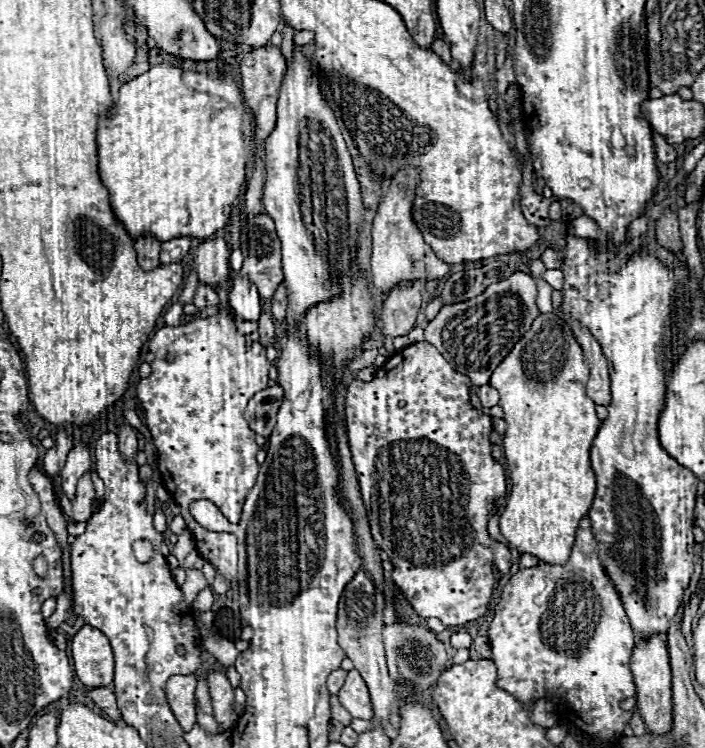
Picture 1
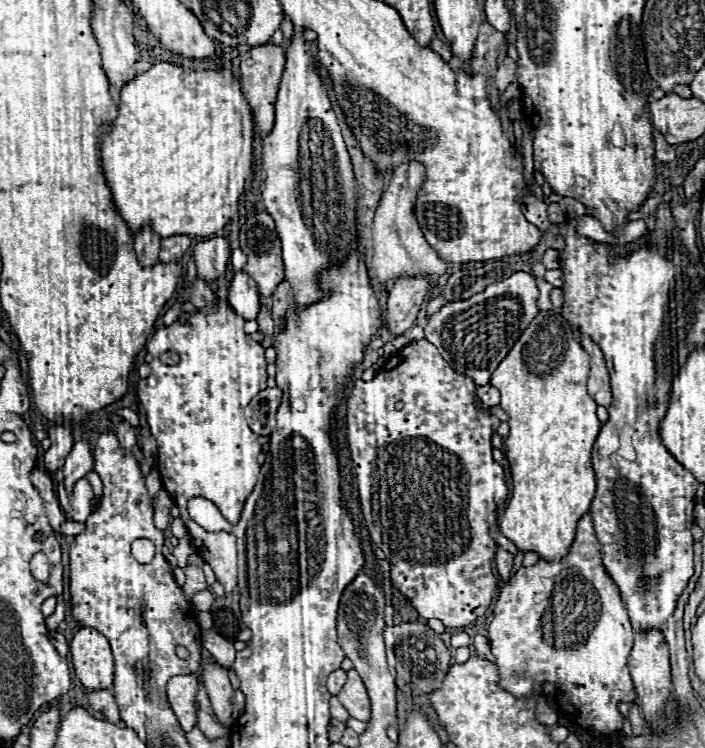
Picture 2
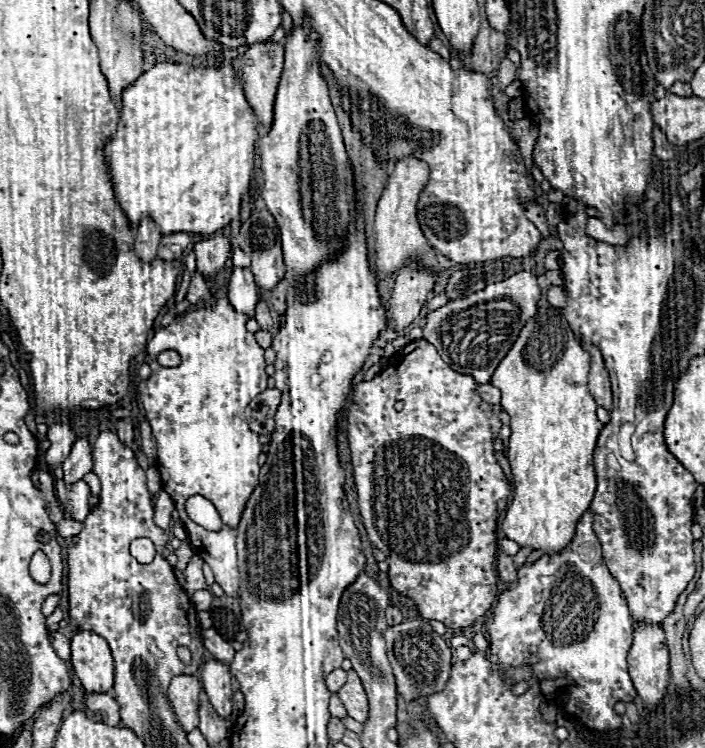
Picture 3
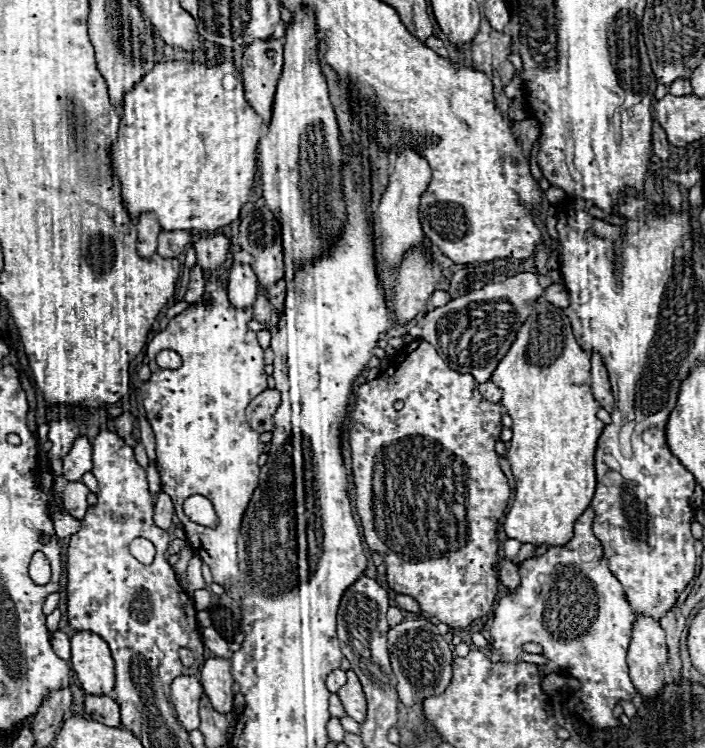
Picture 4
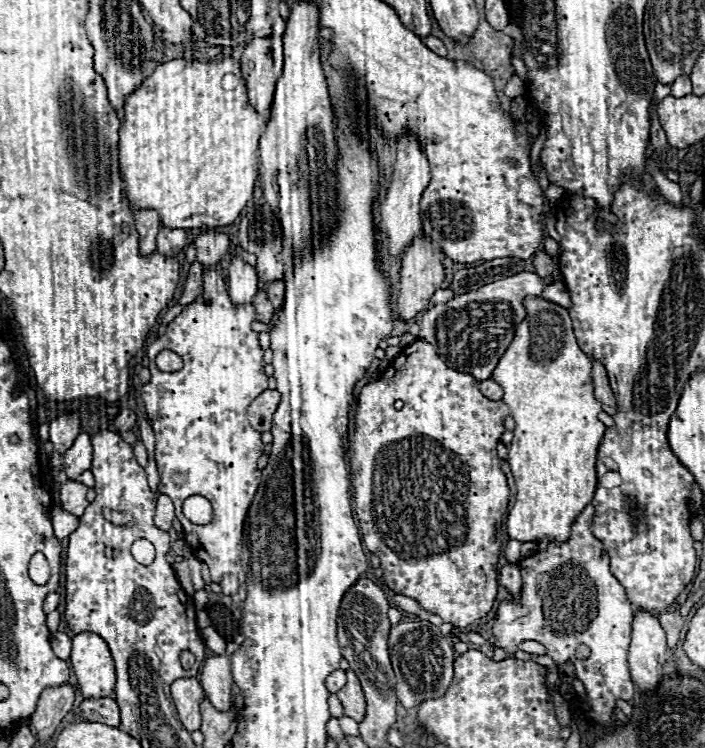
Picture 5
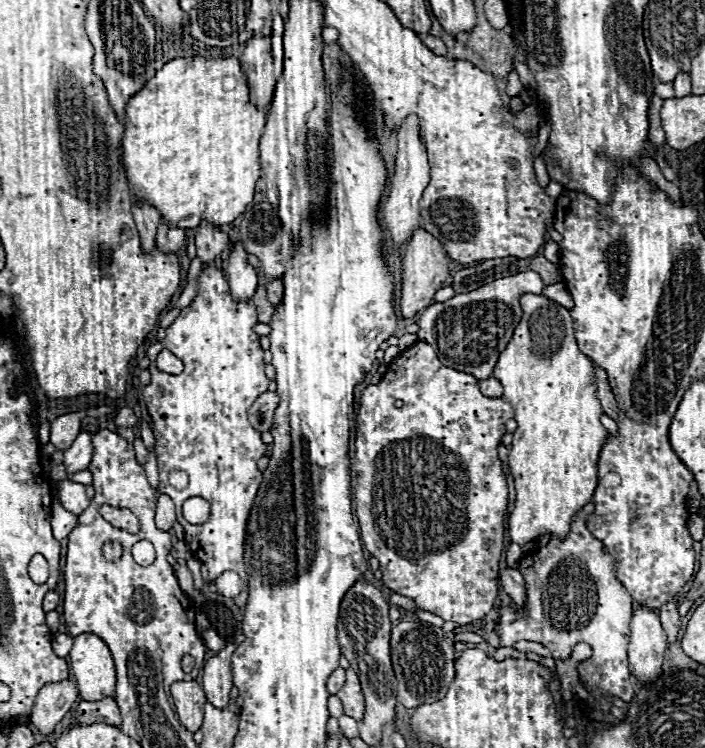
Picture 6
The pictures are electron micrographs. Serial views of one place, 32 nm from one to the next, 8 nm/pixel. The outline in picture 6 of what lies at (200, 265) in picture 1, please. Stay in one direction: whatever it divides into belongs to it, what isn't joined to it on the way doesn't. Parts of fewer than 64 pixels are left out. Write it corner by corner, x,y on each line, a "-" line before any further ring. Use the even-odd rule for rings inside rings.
202,224
198,226
196,234
196,248
198,248
198,258
204,264
212,264
216,258
222,256
222,252
230,246
228,234
220,232
216,226

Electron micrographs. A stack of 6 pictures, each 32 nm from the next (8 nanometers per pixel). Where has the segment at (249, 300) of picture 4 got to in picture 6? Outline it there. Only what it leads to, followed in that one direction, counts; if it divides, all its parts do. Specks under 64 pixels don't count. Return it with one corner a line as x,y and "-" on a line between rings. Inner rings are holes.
236,244
228,260
228,282
230,294
236,302
250,300
258,286
258,272
246,260
246,250
242,244

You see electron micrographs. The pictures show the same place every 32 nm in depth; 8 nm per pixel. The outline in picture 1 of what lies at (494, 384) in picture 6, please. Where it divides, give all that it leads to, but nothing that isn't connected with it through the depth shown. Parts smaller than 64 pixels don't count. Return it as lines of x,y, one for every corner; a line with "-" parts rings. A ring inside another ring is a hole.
488,384
478,388
478,398
480,398
482,408
492,408
492,406
498,404
498,392
492,386
488,386

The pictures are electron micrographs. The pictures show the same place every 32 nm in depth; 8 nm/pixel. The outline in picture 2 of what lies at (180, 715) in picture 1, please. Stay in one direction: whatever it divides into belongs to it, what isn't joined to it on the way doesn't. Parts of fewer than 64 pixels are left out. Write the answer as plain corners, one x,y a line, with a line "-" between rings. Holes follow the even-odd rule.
188,674
188,676
174,676
168,680
166,694
168,702
184,728
184,732
190,732
198,718
196,718
196,692
198,692
198,678

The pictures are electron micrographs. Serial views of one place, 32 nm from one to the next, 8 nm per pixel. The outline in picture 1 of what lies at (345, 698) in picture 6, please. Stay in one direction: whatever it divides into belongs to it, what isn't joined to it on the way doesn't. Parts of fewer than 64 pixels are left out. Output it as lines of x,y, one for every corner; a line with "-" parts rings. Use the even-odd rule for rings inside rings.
356,670
348,672
348,678
344,682
344,686
338,692
338,698
342,702
342,706
354,716
354,718
362,718
362,720
370,720
374,716
374,708
372,708
372,700
370,700
370,692
362,680
362,676

